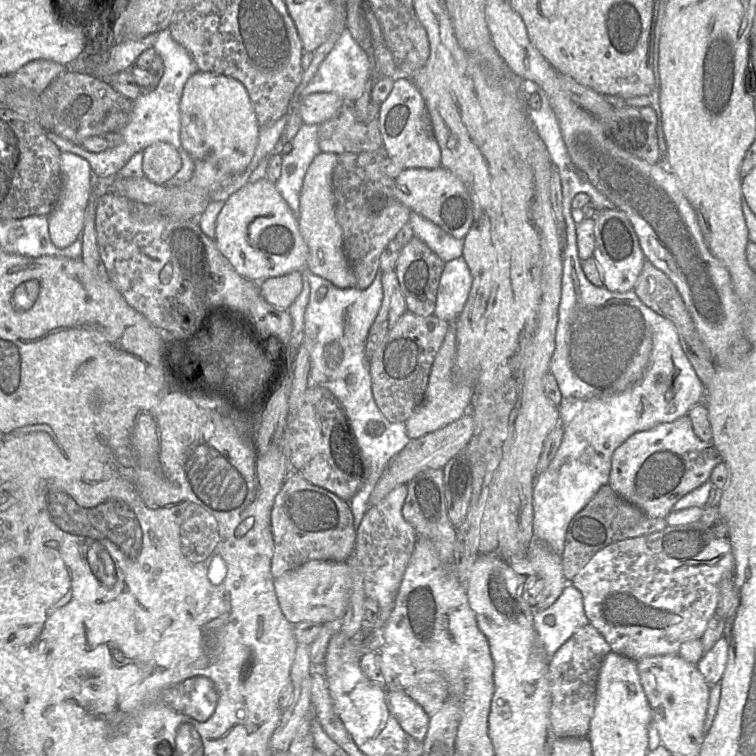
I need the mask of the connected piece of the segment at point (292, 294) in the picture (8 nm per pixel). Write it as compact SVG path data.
M300 271L267 278L258 283L260 295L270 305L288 310L302 290Z

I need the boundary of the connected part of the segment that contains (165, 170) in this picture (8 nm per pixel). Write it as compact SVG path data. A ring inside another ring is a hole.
M155 142L143 150L144 177L157 185L165 185L182 165L178 150L167 142Z

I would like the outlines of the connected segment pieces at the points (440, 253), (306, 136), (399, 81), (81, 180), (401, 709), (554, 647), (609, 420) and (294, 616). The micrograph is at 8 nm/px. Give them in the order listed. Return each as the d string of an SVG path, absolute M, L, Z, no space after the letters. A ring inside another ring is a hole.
M411 211L408 223L412 227L414 236L423 241L444 262L462 256L463 239L454 238L416 212Z
M302 124L297 134L291 140L292 149L289 153L282 155L282 167L278 180L275 182L276 188L287 202L292 212L297 216L299 213L300 192L306 171L312 160L321 150L318 146L317 124Z
M404 76L395 78L391 92L380 104L378 122L383 147L388 157L405 169L441 167L441 150L435 139L425 102L410 79Z
M70 152L60 155L62 188L59 198L48 215L49 236L57 248L66 248L80 235L84 226L85 211L93 186L93 174L90 164L85 159Z
M403 689L387 690L389 708L401 728L412 738L422 741L428 731L429 716Z
M570 583L549 608L534 613L535 630L550 658L577 630L588 623L582 593Z
M527 83L527 99L530 92L538 92L542 100L539 110L528 108L528 118L546 145L552 164L560 175L566 223L565 248L562 251L561 300L555 350L550 364L550 372L555 376L562 395L558 408L564 435L552 462L546 470L537 474L533 489L532 524L534 537L544 542L554 553L562 556L571 520L603 485L608 484L615 450L636 432L646 431L659 424L673 422L688 415L694 405L704 402L706 389L684 353L672 321L646 306L634 289L627 292L613 292L605 286L592 284L586 277L578 253L577 226L579 223L575 222L572 215L572 201L578 193L586 193L598 209L613 209L616 206L571 160L545 92Z
M309 560L274 579L280 608L292 624L340 621L346 611L351 587L351 569L347 561Z

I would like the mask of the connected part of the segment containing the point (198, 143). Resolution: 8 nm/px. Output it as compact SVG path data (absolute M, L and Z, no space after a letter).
M197 71L187 80L180 100L180 139L182 148L191 157L194 170L189 181L179 187L170 206L153 206L138 201L130 202L130 212L137 220L155 220L158 217L198 219L207 206L214 202L212 195L238 176L250 163L259 137L257 116L244 85L235 78L212 72Z

